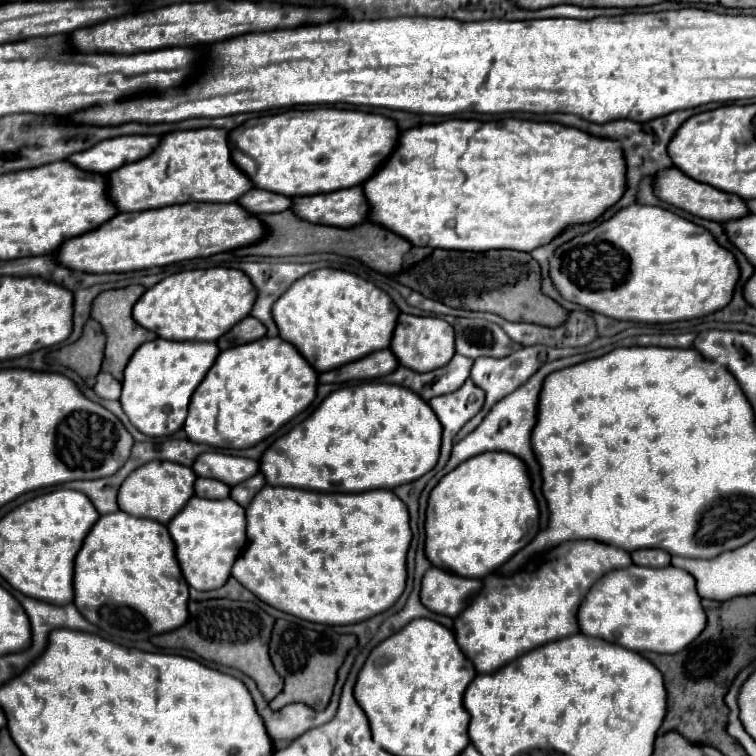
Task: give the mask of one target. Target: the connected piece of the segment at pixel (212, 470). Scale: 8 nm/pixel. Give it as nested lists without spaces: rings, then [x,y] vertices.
[[[203,452],[191,466],[197,476],[215,478],[227,486],[235,486],[259,472],[259,462],[243,456],[229,456],[219,452]]]

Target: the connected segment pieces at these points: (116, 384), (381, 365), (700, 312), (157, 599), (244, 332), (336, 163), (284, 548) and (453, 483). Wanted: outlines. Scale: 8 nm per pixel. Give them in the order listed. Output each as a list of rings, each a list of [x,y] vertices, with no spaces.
[[[101,372],[97,376],[97,384],[93,386],[95,394],[101,396],[101,398],[107,398],[107,400],[119,400],[121,396],[121,382],[115,380],[111,374],[107,372]]]
[[[379,350],[373,352],[361,360],[355,360],[351,364],[345,364],[341,368],[329,370],[319,374],[319,382],[323,384],[343,384],[351,380],[371,380],[371,378],[381,378],[387,372],[393,372],[399,366],[399,360],[391,350]]]
[[[633,204],[619,210],[613,218],[601,222],[587,234],[557,248],[551,258],[551,278],[563,298],[593,312],[617,320],[655,324],[703,318],[725,308],[733,298],[739,280],[739,266],[735,256],[717,244],[713,234],[703,226],[659,206]]]
[[[113,512],[101,516],[91,532],[87,534],[83,548],[75,558],[75,576],[73,576],[75,598],[73,604],[79,612],[95,626],[99,626],[109,636],[119,636],[123,640],[147,640],[155,634],[171,632],[183,626],[189,618],[187,600],[189,586],[183,580],[179,570],[173,540],[165,524],[159,524],[149,518],[135,518],[127,512]]]
[[[247,316],[245,320],[241,320],[239,324],[235,324],[227,334],[223,334],[219,340],[217,340],[217,346],[221,350],[227,350],[231,346],[239,346],[239,344],[247,344],[251,340],[257,340],[257,338],[263,338],[265,336],[265,326],[253,318],[253,316]]]
[[[285,110],[281,114],[267,114],[247,120],[243,126],[231,132],[229,140],[235,164],[243,168],[251,180],[255,180],[257,188],[295,198],[319,192],[335,192],[335,188],[351,188],[351,184],[363,184],[369,180],[397,148],[399,128],[397,122],[387,116],[361,110]]]
[[[263,486],[251,504],[245,508],[247,514],[247,550],[235,560],[231,576],[241,582],[249,592],[253,592],[261,602],[297,616],[307,622],[319,622],[327,626],[341,626],[341,624],[357,624],[363,622],[387,608],[393,606],[393,602],[401,596],[405,590],[405,578],[407,578],[407,568],[405,568],[405,556],[407,548],[411,542],[411,530],[409,530],[409,512],[407,506],[391,492],[391,490],[369,490],[361,494],[325,494],[325,492],[313,492],[313,490],[301,490],[301,488],[285,488],[285,490],[265,490],[269,486]]]
[[[485,452],[443,476],[431,490],[425,556],[435,568],[481,580],[525,548],[537,532],[539,510],[525,464],[507,452]]]

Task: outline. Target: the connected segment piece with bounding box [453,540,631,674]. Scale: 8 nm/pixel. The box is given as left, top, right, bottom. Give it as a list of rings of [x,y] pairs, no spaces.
[[[573,540],[559,544],[553,548],[541,566],[541,570],[535,572],[535,576],[501,576],[501,574],[489,574],[483,580],[481,592],[475,596],[475,600],[453,620],[453,632],[455,640],[461,648],[461,652],[475,664],[477,674],[491,674],[503,668],[503,664],[509,664],[511,660],[519,658],[521,654],[547,644],[545,640],[559,640],[571,634],[579,632],[577,626],[577,608],[591,588],[595,580],[599,580],[603,574],[625,568],[631,564],[631,558],[625,550],[615,548],[611,544],[595,542],[595,540]]]

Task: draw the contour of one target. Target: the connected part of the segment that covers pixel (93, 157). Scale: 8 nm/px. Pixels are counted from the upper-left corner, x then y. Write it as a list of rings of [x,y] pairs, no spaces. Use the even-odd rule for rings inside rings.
[[[119,136],[109,138],[95,148],[89,148],[87,152],[77,152],[69,158],[75,166],[87,170],[87,172],[99,172],[107,174],[111,168],[119,168],[119,164],[129,164],[131,160],[139,160],[159,144],[161,136]]]

